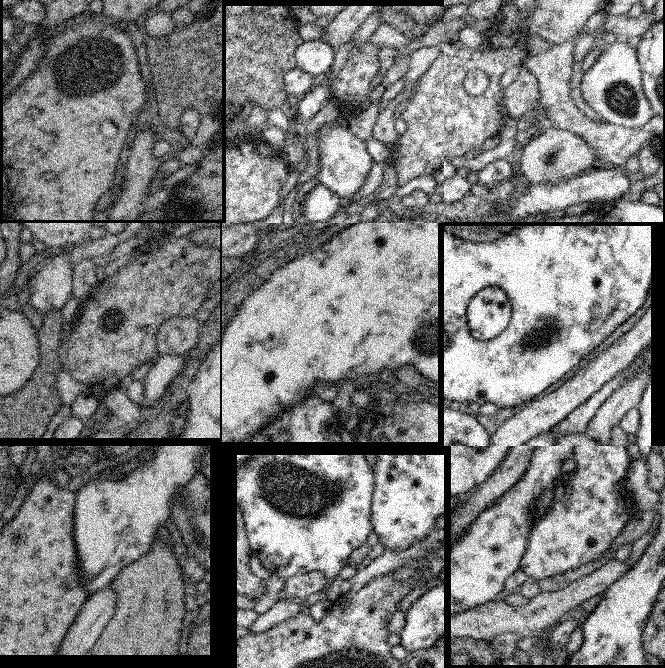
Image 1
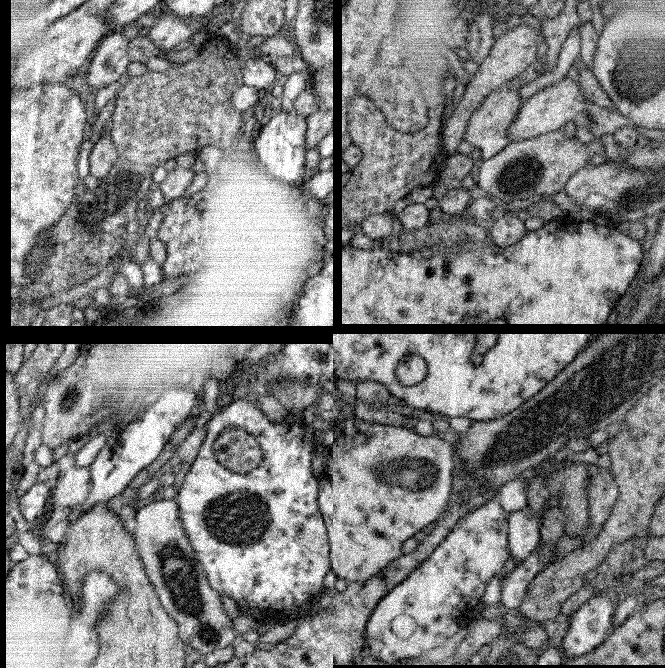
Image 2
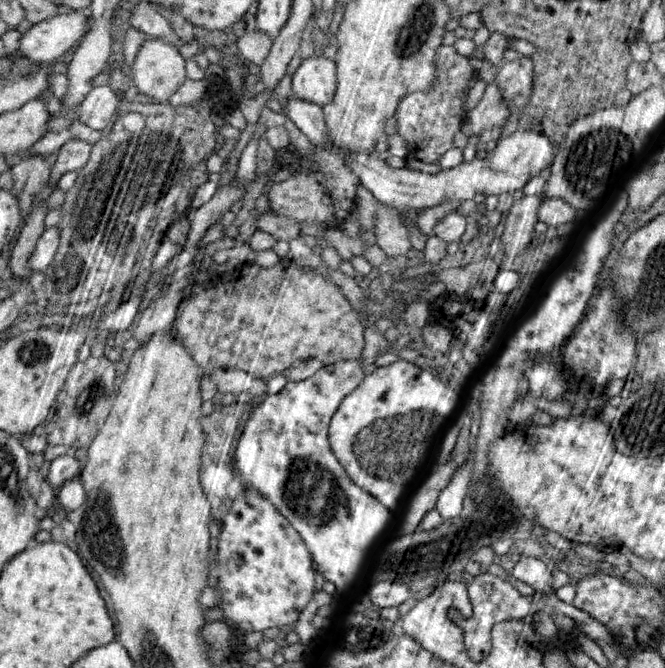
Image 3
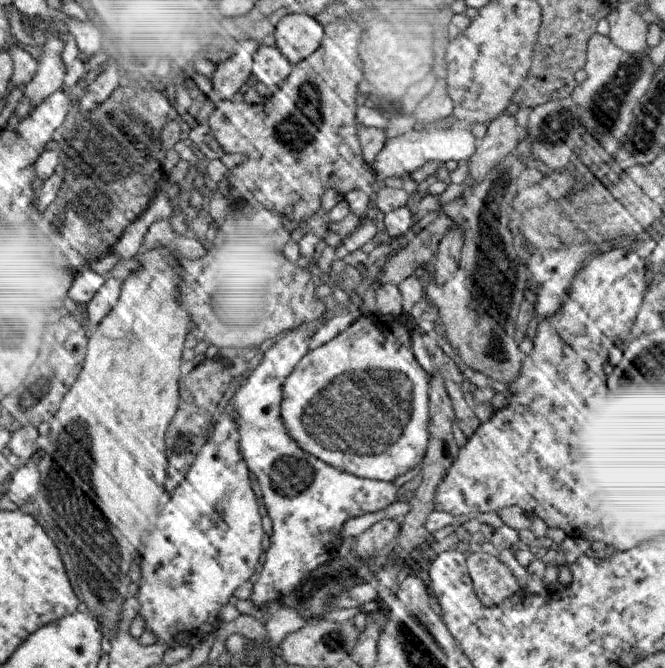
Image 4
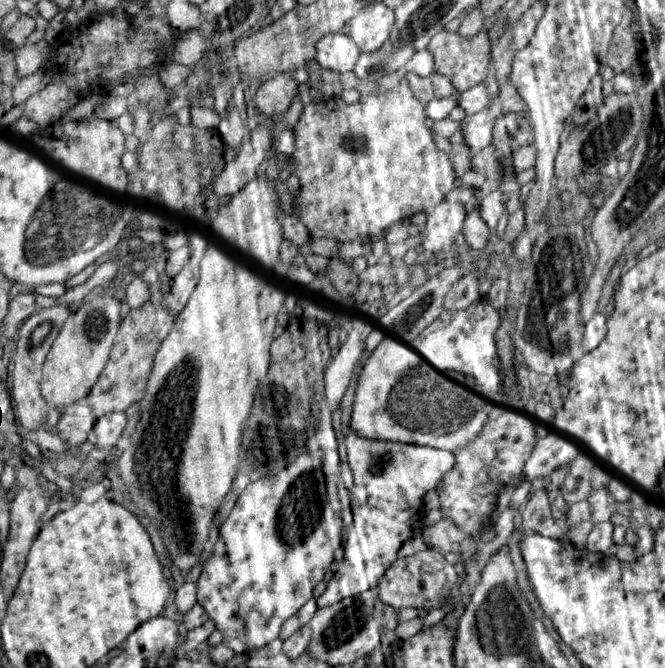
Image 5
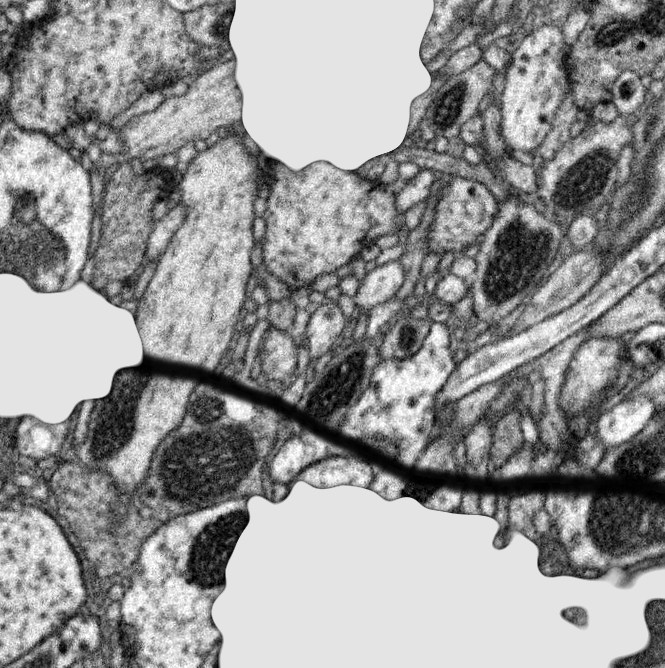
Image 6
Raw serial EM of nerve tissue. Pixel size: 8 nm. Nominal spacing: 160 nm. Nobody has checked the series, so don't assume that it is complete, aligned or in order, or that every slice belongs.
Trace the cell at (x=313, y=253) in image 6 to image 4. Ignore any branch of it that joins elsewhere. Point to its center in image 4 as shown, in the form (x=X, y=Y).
(x=303, y=140)

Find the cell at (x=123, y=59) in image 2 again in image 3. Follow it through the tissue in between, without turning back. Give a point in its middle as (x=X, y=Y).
(x=96, y=111)

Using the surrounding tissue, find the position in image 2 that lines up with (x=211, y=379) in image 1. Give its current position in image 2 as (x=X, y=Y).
(x=178, y=439)

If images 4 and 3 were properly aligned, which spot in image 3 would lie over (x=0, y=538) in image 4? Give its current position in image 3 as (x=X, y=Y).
(x=31, y=574)

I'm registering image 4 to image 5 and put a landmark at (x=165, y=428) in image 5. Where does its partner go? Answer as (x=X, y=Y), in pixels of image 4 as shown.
(x=77, y=447)

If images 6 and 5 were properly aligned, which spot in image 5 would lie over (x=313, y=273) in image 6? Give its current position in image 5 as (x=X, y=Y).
(x=352, y=245)

